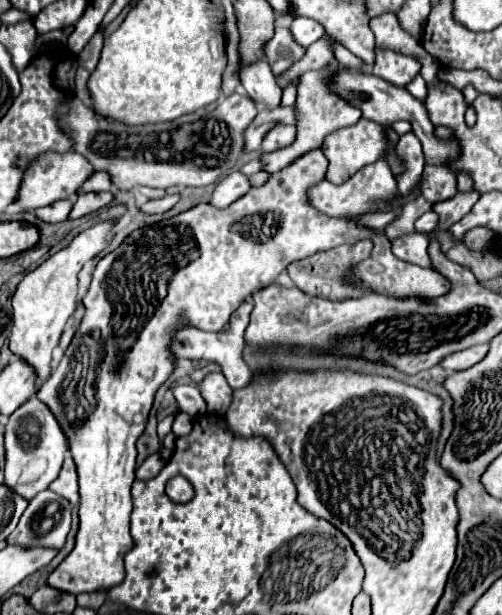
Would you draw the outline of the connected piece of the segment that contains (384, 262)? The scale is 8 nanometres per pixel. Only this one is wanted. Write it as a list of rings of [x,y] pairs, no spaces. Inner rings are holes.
[[[329,65],[321,71],[307,71],[301,75],[295,101],[295,109],[299,109],[299,115],[301,115],[297,123],[297,141],[291,147],[263,155],[263,161],[265,161],[263,169],[273,173],[265,185],[253,187],[251,191],[247,191],[247,195],[231,203],[231,207],[217,209],[211,203],[201,203],[167,221],[145,225],[133,231],[121,243],[119,249],[107,253],[97,263],[91,287],[87,295],[83,297],[85,315],[81,319],[81,325],[71,345],[67,347],[57,371],[37,391],[37,397],[51,407],[63,431],[67,431],[67,439],[71,443],[71,453],[73,453],[77,473],[79,473],[79,495],[81,495],[81,505],[79,505],[81,523],[79,523],[75,549],[49,575],[47,585],[61,591],[71,591],[77,595],[83,591],[105,591],[123,581],[123,575],[125,575],[123,557],[133,545],[131,535],[129,535],[129,515],[133,511],[131,483],[135,479],[135,469],[137,469],[135,443],[137,443],[137,437],[145,429],[157,389],[167,381],[167,377],[175,369],[177,359],[171,353],[171,339],[175,337],[175,331],[189,325],[201,331],[221,331],[227,325],[231,313],[243,301],[251,299],[255,291],[273,285],[279,273],[285,271],[289,263],[297,259],[305,259],[317,251],[331,249],[343,243],[355,243],[364,238],[371,239],[374,248],[372,256],[359,265],[353,266],[351,273],[347,275],[357,285],[371,287],[375,289],[375,293],[389,293],[397,297],[403,297],[403,295],[438,297],[441,293],[447,293],[447,281],[439,277],[439,273],[435,273],[433,269],[425,269],[425,267],[397,259],[391,251],[391,241],[387,239],[387,235],[379,235],[377,231],[359,223],[355,217],[329,217],[309,203],[309,197],[307,197],[309,189],[317,185],[319,181],[323,181],[325,173],[327,173],[327,181],[339,185],[347,181],[361,167],[375,163],[387,147],[383,125],[361,119],[359,109],[343,103],[341,99],[335,99],[335,95],[327,95],[327,87],[323,87],[323,75],[327,75],[327,71],[335,71],[335,67]],[[97,331],[99,331],[99,343],[103,347],[103,359],[99,361],[95,369]]]

